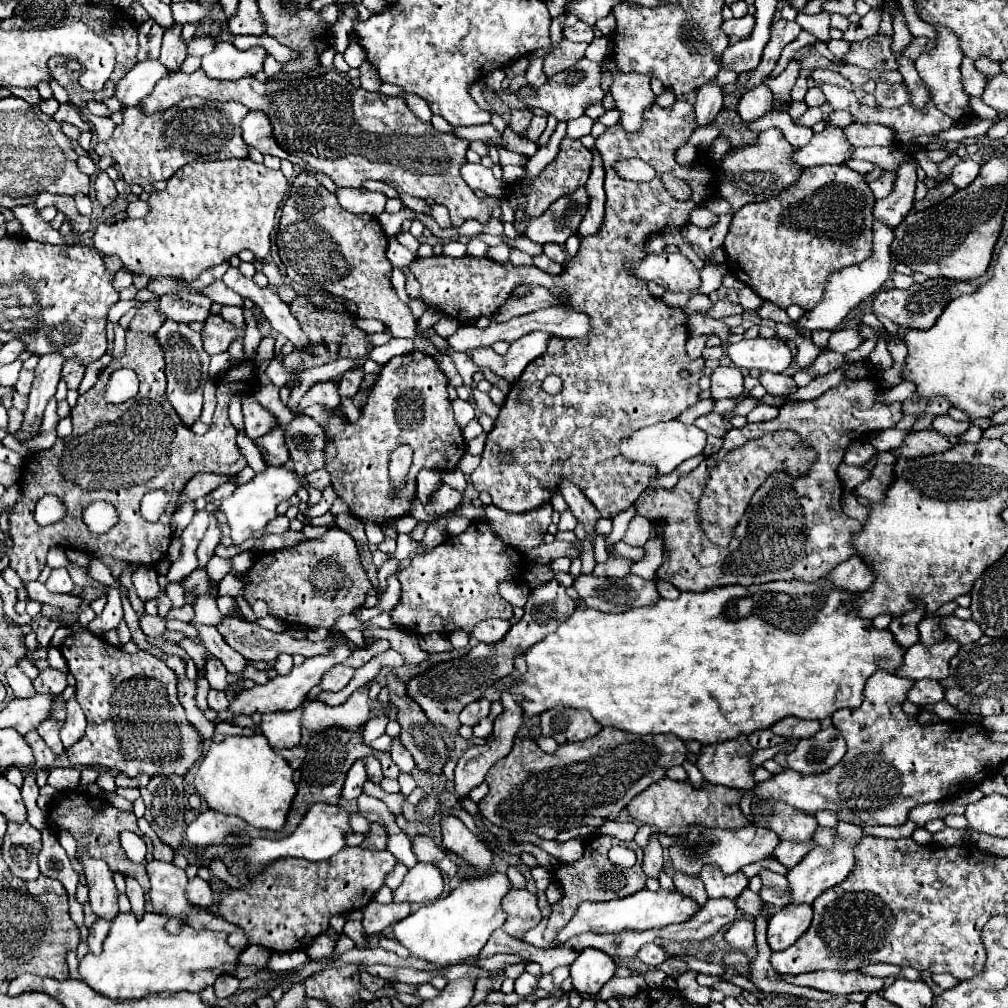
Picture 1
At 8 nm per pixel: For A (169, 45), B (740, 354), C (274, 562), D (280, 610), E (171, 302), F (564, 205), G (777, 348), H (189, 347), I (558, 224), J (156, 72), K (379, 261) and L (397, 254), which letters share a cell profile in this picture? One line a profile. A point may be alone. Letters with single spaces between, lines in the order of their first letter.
A
B G
C D
E
F I
H
J
K
L

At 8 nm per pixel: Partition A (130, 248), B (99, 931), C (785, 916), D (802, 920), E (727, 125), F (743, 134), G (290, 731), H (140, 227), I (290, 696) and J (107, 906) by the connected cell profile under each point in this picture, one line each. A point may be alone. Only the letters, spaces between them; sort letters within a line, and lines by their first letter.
A H
B
C D
E F
G
I
J

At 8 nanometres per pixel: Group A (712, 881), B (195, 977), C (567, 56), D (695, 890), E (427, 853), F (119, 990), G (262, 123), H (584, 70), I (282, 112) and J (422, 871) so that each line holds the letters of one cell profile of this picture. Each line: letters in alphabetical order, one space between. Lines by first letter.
A
B F
C
D
E
G
H
I
J

